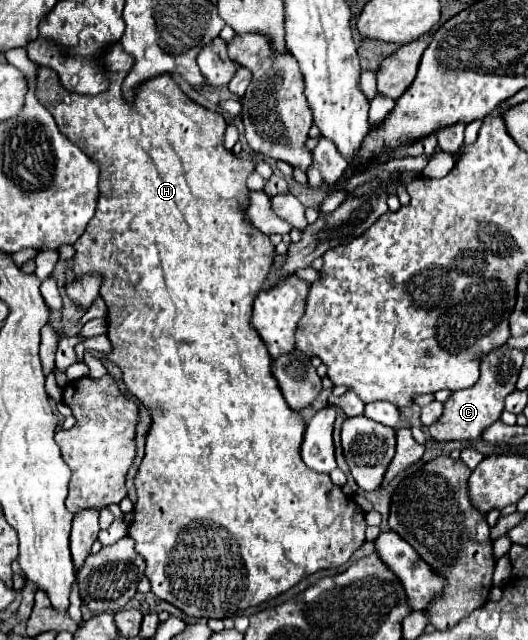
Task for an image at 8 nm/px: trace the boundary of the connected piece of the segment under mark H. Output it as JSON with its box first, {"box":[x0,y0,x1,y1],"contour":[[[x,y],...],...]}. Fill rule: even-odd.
{"box":[36,44,366,618],"contour":[[[114,44],[114,46],[110,46],[110,48],[106,50],[106,54],[104,54],[102,60],[104,60],[106,76],[108,76],[108,80],[110,80],[110,88],[108,88],[106,92],[98,94],[98,96],[82,96],[82,94],[70,94],[70,92],[64,92],[62,84],[58,82],[58,76],[54,74],[54,70],[48,70],[48,68],[40,68],[40,72],[38,72],[38,80],[36,80],[36,90],[38,90],[38,98],[40,98],[40,102],[42,102],[42,104],[52,112],[52,116],[54,116],[54,120],[56,120],[60,132],[66,134],[66,136],[70,138],[72,144],[76,144],[82,152],[86,152],[86,154],[88,154],[94,162],[98,162],[98,166],[100,166],[100,198],[98,198],[98,210],[96,210],[96,214],[94,214],[94,218],[90,220],[90,224],[88,224],[86,232],[82,234],[82,238],[74,244],[74,246],[76,246],[76,256],[72,258],[72,270],[74,270],[76,276],[82,276],[84,272],[98,272],[98,274],[102,274],[100,296],[102,296],[102,298],[106,300],[106,304],[108,304],[108,338],[110,338],[110,342],[112,342],[112,346],[114,346],[114,350],[108,354],[108,360],[112,360],[114,364],[118,364],[118,366],[122,368],[122,372],[124,372],[124,382],[126,382],[128,390],[130,390],[130,392],[132,392],[132,394],[134,394],[142,404],[146,404],[146,406],[152,410],[152,418],[154,418],[152,430],[150,430],[150,434],[148,434],[148,438],[146,438],[146,456],[144,456],[144,462],[142,462],[142,466],[140,466],[140,470],[138,470],[138,476],[134,478],[134,484],[136,484],[136,488],[138,488],[138,500],[136,500],[136,506],[134,506],[136,516],[134,516],[134,522],[130,524],[128,536],[136,540],[136,550],[138,550],[138,554],[142,554],[142,558],[146,560],[146,576],[148,576],[148,580],[152,582],[152,592],[154,592],[160,600],[166,600],[166,602],[174,604],[174,606],[180,608],[186,616],[194,616],[194,618],[232,618],[232,616],[236,616],[238,612],[242,612],[242,610],[246,610],[246,608],[250,608],[250,606],[258,606],[258,604],[262,604],[262,602],[266,602],[266,600],[270,600],[270,598],[276,598],[276,596],[284,594],[286,590],[290,590],[292,586],[296,586],[302,578],[306,578],[306,576],[310,576],[310,574],[314,574],[314,572],[318,572],[318,570],[338,568],[338,566],[346,564],[346,562],[350,560],[350,556],[352,556],[352,554],[354,554],[362,544],[364,544],[364,530],[366,530],[364,512],[362,512],[362,508],[360,508],[354,500],[350,500],[350,498],[342,492],[340,486],[332,484],[332,480],[330,480],[328,474],[312,472],[312,470],[302,462],[302,458],[300,458],[300,444],[302,444],[302,438],[304,438],[306,422],[304,422],[304,418],[302,418],[298,412],[294,412],[294,410],[290,410],[290,406],[286,406],[286,400],[282,398],[282,392],[278,390],[278,382],[274,382],[274,376],[270,374],[272,358],[270,358],[270,354],[268,354],[264,342],[262,342],[260,336],[256,334],[256,330],[250,326],[252,302],[254,302],[256,294],[260,292],[260,286],[262,286],[262,282],[266,280],[266,274],[268,274],[268,270],[270,270],[270,266],[272,266],[272,258],[274,258],[274,254],[276,254],[276,252],[274,252],[274,246],[272,246],[272,242],[270,242],[270,238],[268,238],[266,234],[262,234],[260,230],[256,230],[252,224],[248,224],[248,222],[244,220],[244,216],[242,216],[242,214],[244,214],[246,200],[248,200],[246,178],[254,172],[254,164],[252,164],[250,160],[236,158],[232,152],[228,152],[228,150],[222,146],[222,142],[224,142],[224,130],[226,130],[226,122],[224,122],[224,118],[222,118],[220,114],[216,114],[216,112],[210,112],[210,110],[206,110],[206,108],[194,104],[194,102],[192,102],[192,100],[190,100],[190,98],[188,98],[188,96],[186,96],[186,94],[176,86],[176,82],[172,82],[170,76],[158,76],[158,78],[152,78],[152,80],[144,82],[144,84],[138,88],[134,102],[132,102],[132,104],[126,104],[124,98],[122,98],[120,86],[122,86],[126,74],[130,72],[132,58],[122,50],[120,44]],[[206,550],[216,550],[216,552],[218,552],[218,560],[216,560],[214,556],[208,556]],[[196,552],[204,552],[204,556],[198,560],[198,558],[194,556]],[[204,560],[210,560],[210,562],[214,560],[214,562],[216,562],[216,564],[214,564],[216,570],[212,572],[212,576],[202,572],[204,568],[200,568],[200,562],[204,564]]]}

